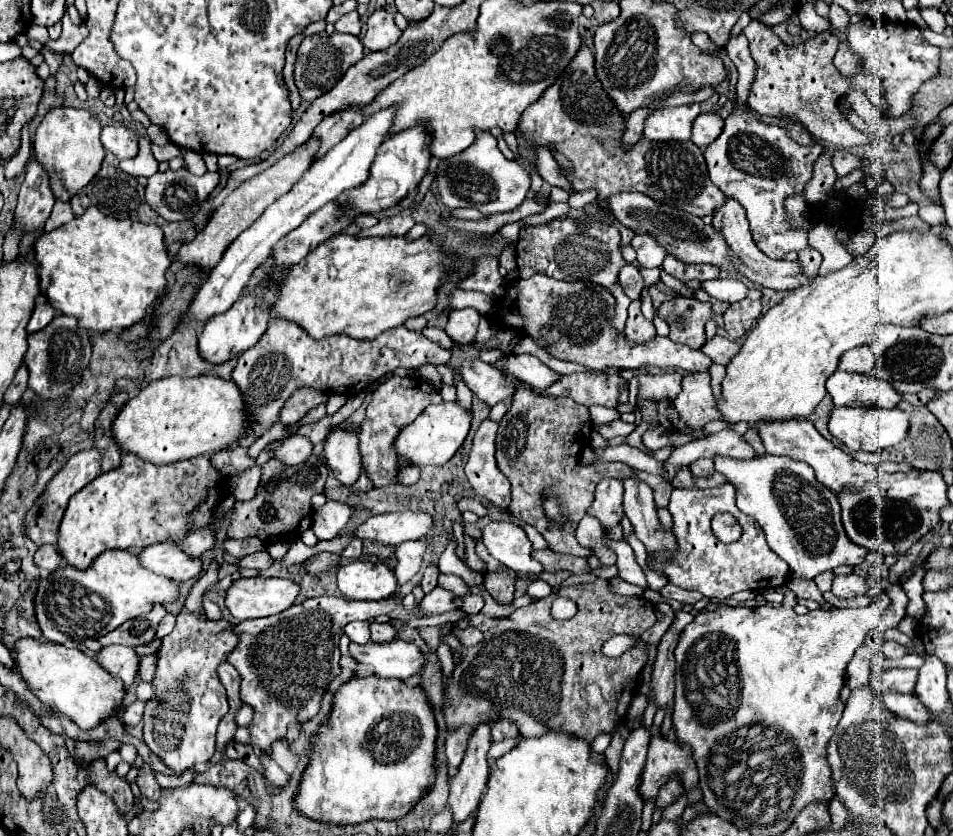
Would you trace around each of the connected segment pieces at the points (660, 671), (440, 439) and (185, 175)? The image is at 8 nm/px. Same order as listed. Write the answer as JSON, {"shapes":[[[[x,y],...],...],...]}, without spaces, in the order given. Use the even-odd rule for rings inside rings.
{"shapes":[[[[675,612],[675,620],[669,626],[667,634],[659,642],[657,660],[651,672],[651,694],[657,708],[665,708],[673,704],[673,674],[675,674],[675,656],[673,650],[677,646],[679,634],[693,620],[689,612]]],[[[439,402],[427,406],[411,424],[403,426],[397,434],[393,446],[397,456],[405,458],[409,466],[429,466],[429,464],[445,464],[463,444],[471,426],[471,412],[465,412],[459,402]]],[[[179,168],[179,170],[165,170],[165,172],[157,172],[149,178],[147,186],[145,186],[145,200],[147,204],[163,218],[167,218],[167,222],[175,222],[175,220],[187,220],[193,218],[201,204],[205,202],[205,198],[211,194],[211,190],[219,184],[219,174],[203,174],[203,176],[193,176],[189,170]]]]}

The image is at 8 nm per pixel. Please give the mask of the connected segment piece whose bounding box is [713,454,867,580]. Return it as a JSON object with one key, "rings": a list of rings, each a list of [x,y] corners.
{"rings":[[[771,454],[751,460],[715,456],[713,462],[715,472],[723,474],[727,482],[735,486],[737,508],[761,524],[769,548],[789,564],[791,576],[813,580],[813,576],[841,564],[863,564],[867,550],[849,540],[841,524],[841,506],[835,494],[819,486],[809,464]]]}

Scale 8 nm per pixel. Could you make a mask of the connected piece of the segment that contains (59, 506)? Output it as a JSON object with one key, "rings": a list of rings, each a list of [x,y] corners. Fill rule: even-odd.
{"rings":[[[89,448],[89,450],[81,450],[75,456],[71,456],[67,460],[67,464],[61,468],[59,474],[55,474],[55,478],[47,484],[47,488],[43,490],[43,494],[37,498],[35,506],[31,508],[31,512],[25,516],[25,532],[29,534],[29,538],[37,544],[57,544],[57,532],[59,532],[59,522],[63,518],[63,512],[67,508],[67,502],[73,494],[77,494],[81,488],[85,488],[91,480],[95,480],[101,474],[101,454],[97,448]]]}

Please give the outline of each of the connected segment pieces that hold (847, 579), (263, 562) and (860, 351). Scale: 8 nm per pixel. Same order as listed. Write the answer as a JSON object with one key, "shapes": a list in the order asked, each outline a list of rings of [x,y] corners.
{"shapes":[[[[847,574],[847,576],[835,576],[831,592],[839,598],[851,598],[851,596],[861,596],[867,592],[867,582],[865,576],[857,574]]],[[[263,550],[259,554],[251,554],[247,558],[241,558],[241,562],[239,562],[239,566],[243,566],[243,568],[253,568],[259,572],[267,570],[271,564],[273,564],[273,558],[267,554],[267,550]]],[[[867,344],[847,350],[847,354],[843,354],[843,358],[839,362],[839,370],[843,370],[843,372],[871,374],[873,368],[875,368],[875,356]]]]}

